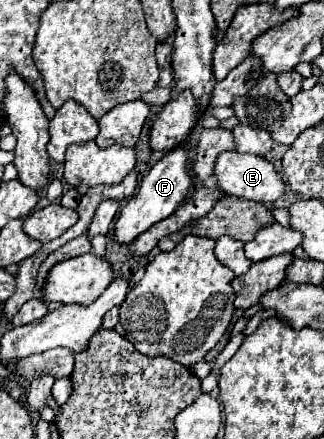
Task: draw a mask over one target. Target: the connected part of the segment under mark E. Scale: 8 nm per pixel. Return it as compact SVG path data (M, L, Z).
M225 151L217 157L215 177L217 177L219 189L225 195L235 195L235 197L257 201L263 205L275 203L285 191L285 183L281 175L275 171L275 167L265 157L259 157L259 155L243 155L237 151Z

